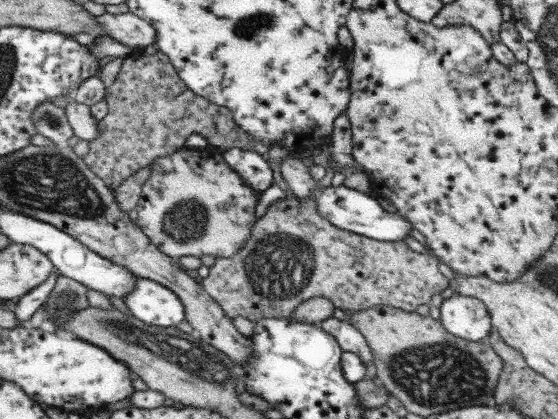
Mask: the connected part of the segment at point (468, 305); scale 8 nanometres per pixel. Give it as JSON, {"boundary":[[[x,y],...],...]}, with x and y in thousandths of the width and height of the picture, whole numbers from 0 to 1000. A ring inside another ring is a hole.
{"boundary":[[[817,699],[794,714],[789,766],[803,795],[844,816],[871,811],[884,788],[871,730],[844,706]]]}

